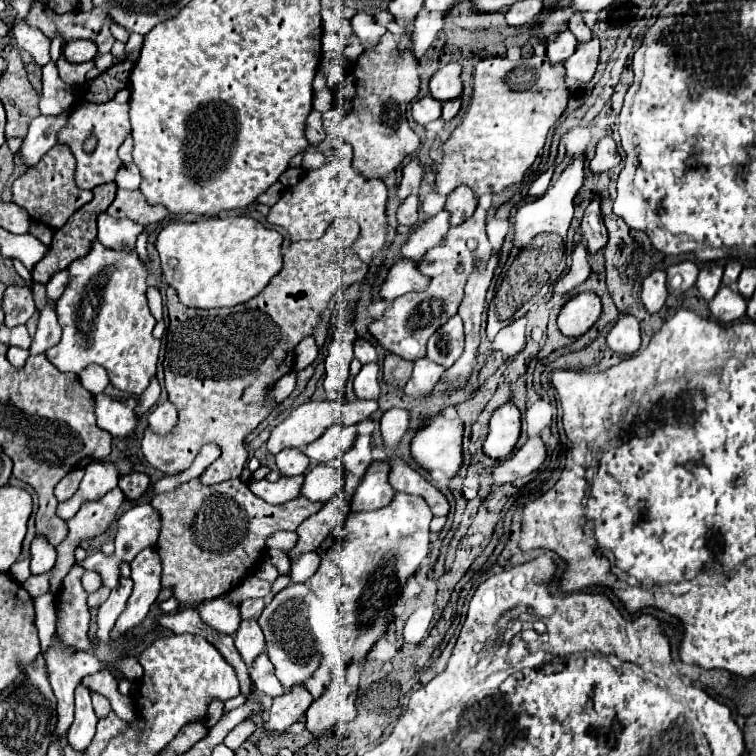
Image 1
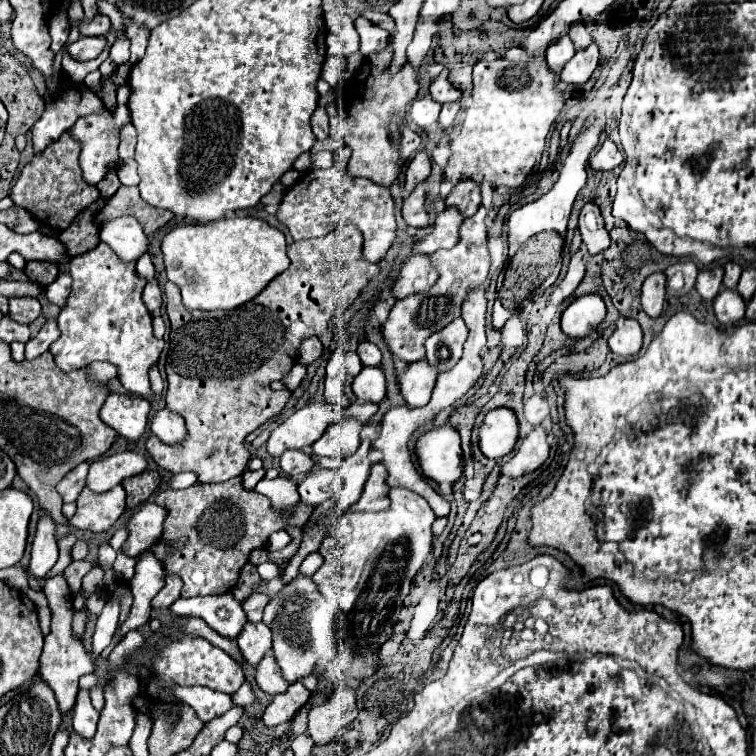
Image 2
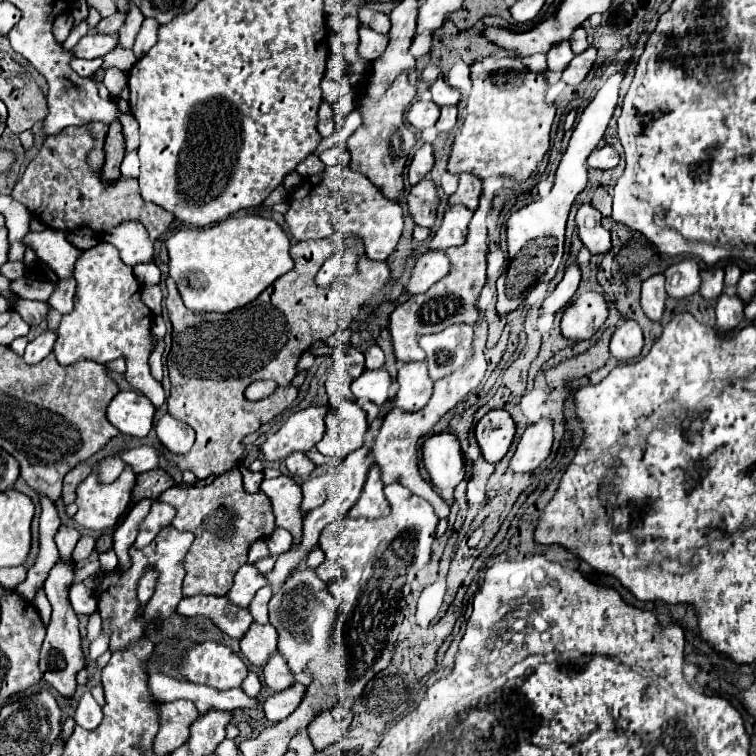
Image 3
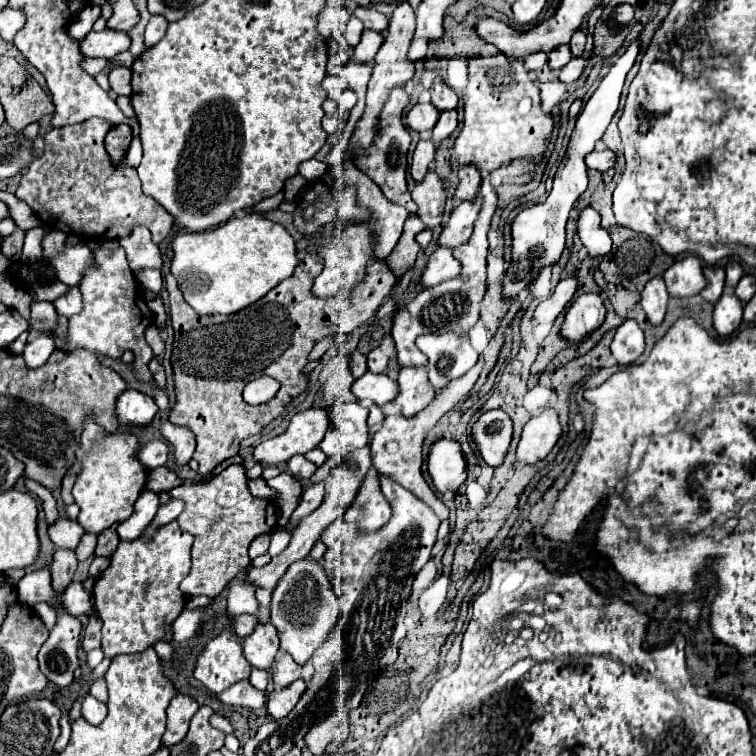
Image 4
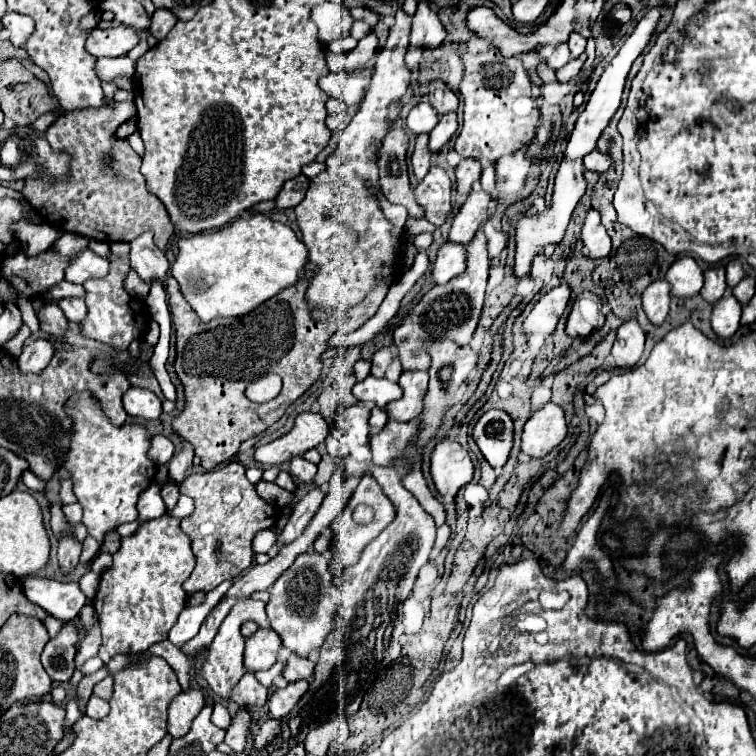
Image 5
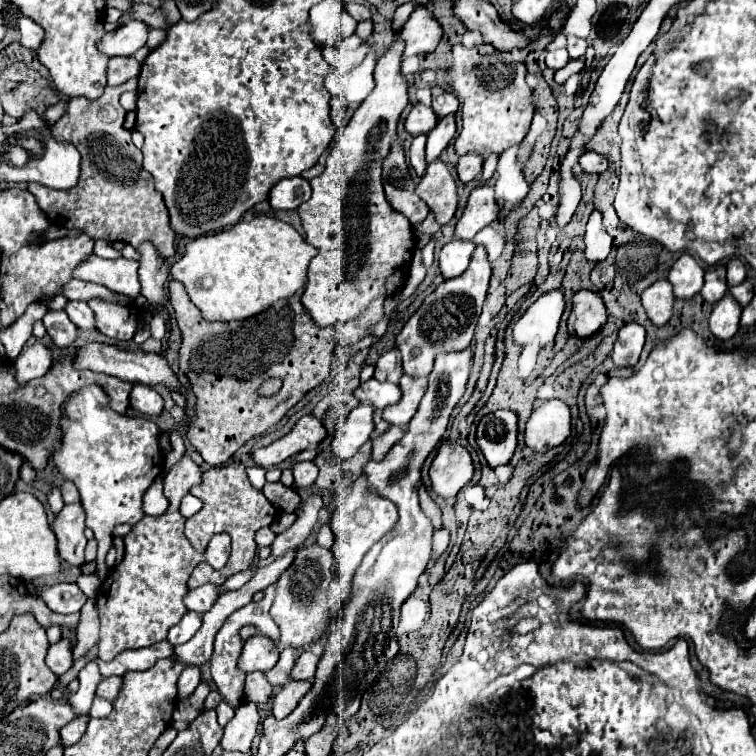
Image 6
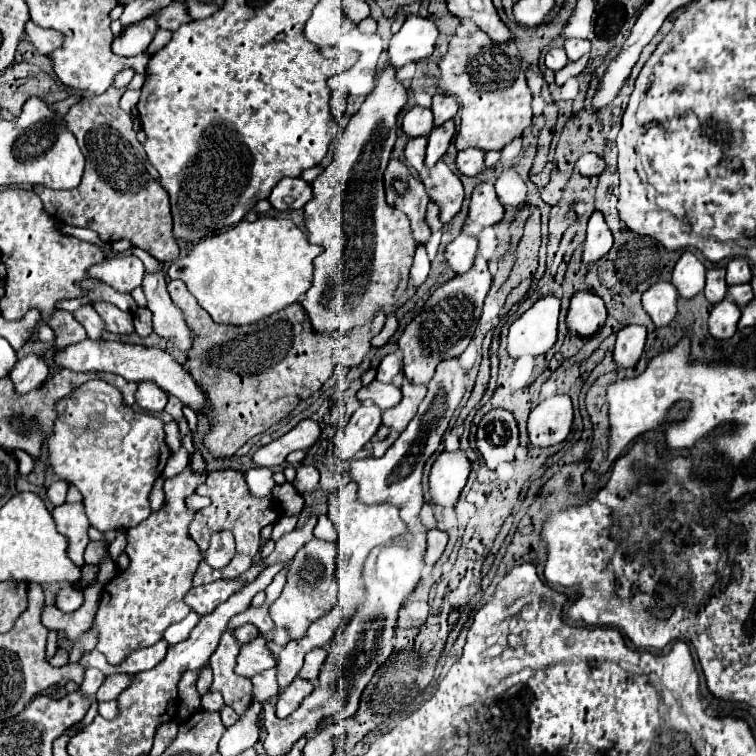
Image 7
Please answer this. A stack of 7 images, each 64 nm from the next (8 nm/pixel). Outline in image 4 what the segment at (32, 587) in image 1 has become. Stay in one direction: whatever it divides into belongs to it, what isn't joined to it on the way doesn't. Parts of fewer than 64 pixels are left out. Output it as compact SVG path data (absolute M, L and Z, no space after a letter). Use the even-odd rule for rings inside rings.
M58 516L56 522L48 528L48 534L58 548L76 548L84 534L84 528L74 520Z

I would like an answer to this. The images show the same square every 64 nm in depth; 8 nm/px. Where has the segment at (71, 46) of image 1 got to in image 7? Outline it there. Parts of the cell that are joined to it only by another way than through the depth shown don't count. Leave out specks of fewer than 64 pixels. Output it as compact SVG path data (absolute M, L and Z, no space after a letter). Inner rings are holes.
M148 16L138 24L124 28L124 34L112 42L112 52L118 56L138 56L148 50L156 30L158 30L158 16Z

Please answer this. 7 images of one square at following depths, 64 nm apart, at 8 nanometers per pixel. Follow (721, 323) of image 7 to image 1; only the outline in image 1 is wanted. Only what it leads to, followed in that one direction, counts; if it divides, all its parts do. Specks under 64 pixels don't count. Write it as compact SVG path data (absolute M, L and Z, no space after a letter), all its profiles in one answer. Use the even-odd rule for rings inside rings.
M722 286L710 300L710 312L718 322L732 324L746 314L746 300L736 290Z

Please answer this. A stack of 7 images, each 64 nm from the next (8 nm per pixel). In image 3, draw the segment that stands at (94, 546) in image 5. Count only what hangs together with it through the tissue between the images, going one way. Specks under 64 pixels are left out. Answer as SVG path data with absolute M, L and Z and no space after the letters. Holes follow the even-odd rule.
M82 536L82 538L78 540L78 544L76 544L74 552L72 552L72 556L74 556L74 562L86 560L86 558L92 554L92 550L94 550L94 544L96 544L96 540L94 540L92 536Z

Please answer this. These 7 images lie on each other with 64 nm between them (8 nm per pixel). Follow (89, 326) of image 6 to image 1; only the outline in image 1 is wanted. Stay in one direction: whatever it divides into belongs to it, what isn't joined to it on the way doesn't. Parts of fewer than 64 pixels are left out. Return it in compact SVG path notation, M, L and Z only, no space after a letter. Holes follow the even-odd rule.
M62 270L58 272L48 284L46 284L46 292L48 292L48 298L50 300L58 300L58 296L62 296L62 290L66 290L66 284L68 284L68 272Z

